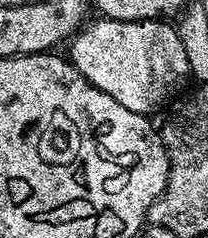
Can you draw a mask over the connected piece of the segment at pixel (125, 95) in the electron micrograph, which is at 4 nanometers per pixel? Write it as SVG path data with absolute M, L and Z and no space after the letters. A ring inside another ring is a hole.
M99 17L99 20L88 22L79 28L70 40L69 58L72 65L83 74L101 93L109 93L113 101L125 105L125 109L133 109L133 113L150 116L167 98L190 76L188 58L185 57L184 46L176 28L170 22L161 19L145 21L121 21Z

